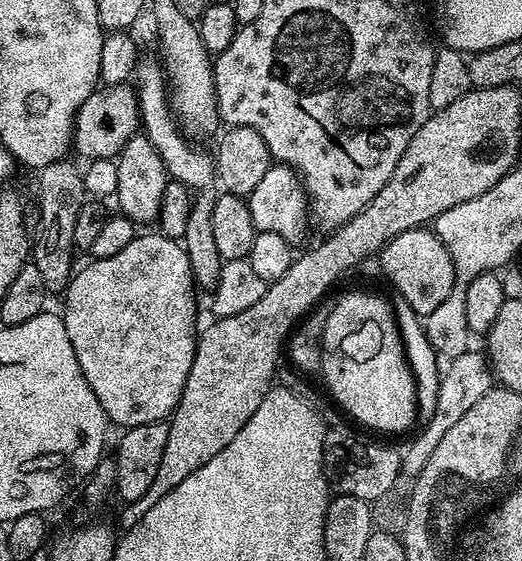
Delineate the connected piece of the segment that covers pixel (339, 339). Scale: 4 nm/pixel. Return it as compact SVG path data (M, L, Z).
M358 290L338 298L334 311L328 317L327 332L322 337L321 376L326 377L330 394L355 418L374 430L406 430L415 425L417 392L409 360L402 345L395 307L390 307L378 294Z

